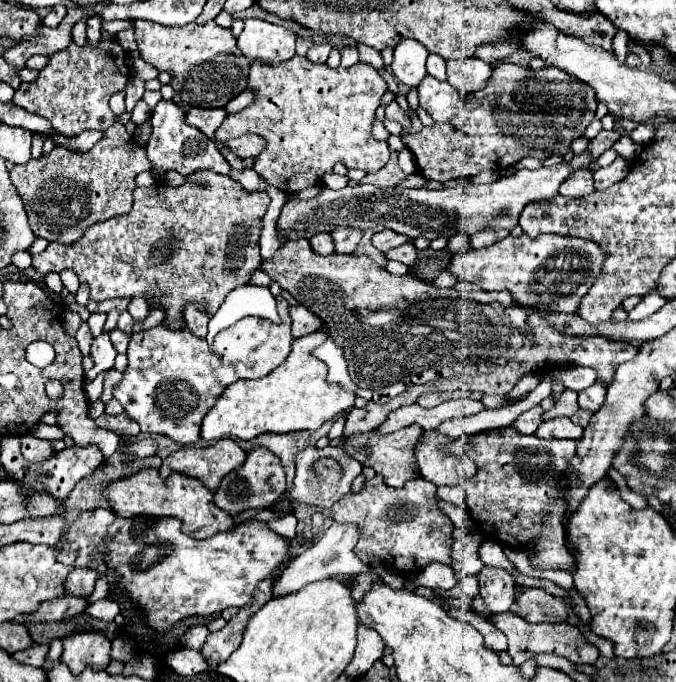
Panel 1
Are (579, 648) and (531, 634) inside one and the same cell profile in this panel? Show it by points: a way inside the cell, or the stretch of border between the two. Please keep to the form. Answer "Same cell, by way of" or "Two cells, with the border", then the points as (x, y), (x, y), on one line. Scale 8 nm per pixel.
Same cell, by way of (557, 637)

